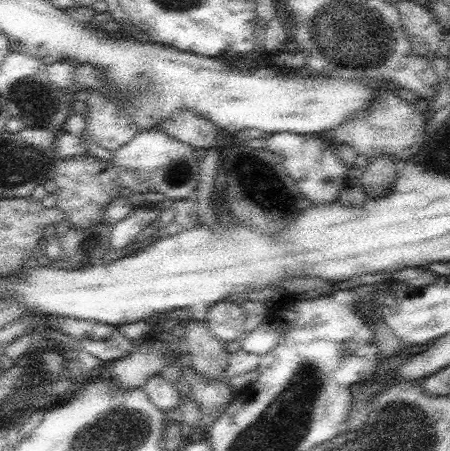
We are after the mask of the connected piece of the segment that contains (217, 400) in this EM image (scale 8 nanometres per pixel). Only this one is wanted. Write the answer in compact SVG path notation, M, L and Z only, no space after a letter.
M182 367L182 375L190 384L189 395L196 400L202 412L202 422L199 427L199 434L207 435L208 429L224 414L224 410L230 406L234 391L230 383L220 379L206 379L200 377L194 367Z

